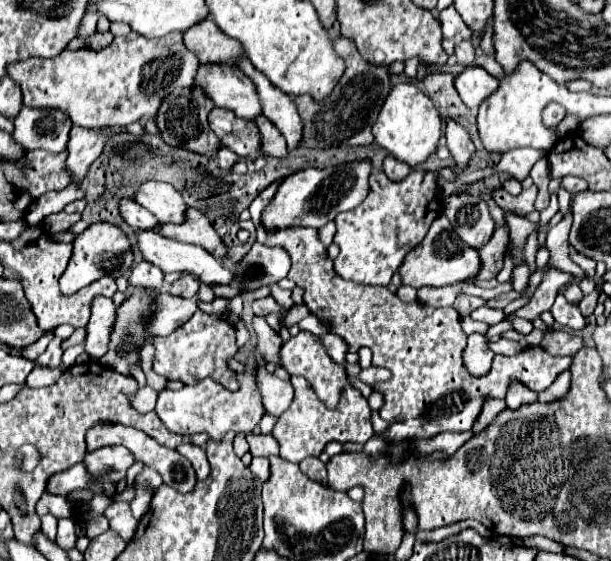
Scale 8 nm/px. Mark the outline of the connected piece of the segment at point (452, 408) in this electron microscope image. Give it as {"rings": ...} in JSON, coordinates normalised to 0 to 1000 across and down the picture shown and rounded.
{"rings":[[[463,319],[444,326],[408,365],[421,426],[430,437],[457,437],[473,451],[476,480],[470,494],[499,515],[499,544],[519,565],[545,576],[545,594],[568,608],[574,629],[581,629],[588,619],[604,619],[610,626],[610,651],[633,654],[643,665],[637,679],[614,686],[630,711],[620,740],[637,754],[620,779],[627,779],[637,793],[653,793],[669,783],[705,783],[728,768],[768,768],[787,733],[791,711],[797,704],[823,711],[833,676],[846,676],[882,701],[895,693],[918,661],[931,658],[935,636],[902,636],[885,619],[866,619],[836,636],[810,633],[804,665],[774,676],[755,643],[761,590],[755,586],[751,558],[741,547],[709,551],[689,544],[686,537],[660,540],[633,512],[568,504],[548,490],[545,465],[535,458],[535,444],[519,426],[519,408],[470,405],[437,412],[427,401],[427,376],[450,351],[460,323]]]}

